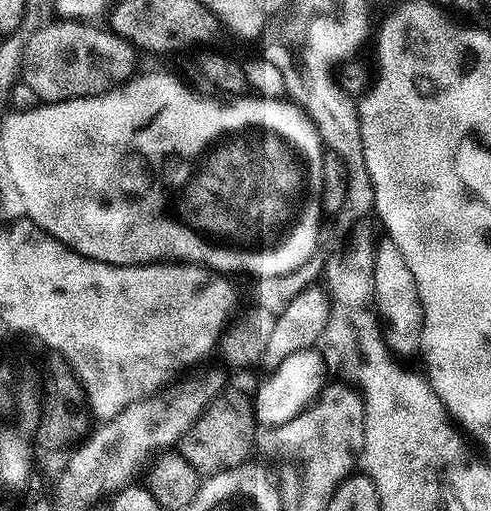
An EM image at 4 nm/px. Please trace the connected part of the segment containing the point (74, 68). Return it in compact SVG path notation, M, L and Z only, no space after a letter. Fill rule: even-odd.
M66 17L60 23L47 23L31 36L27 35L23 48L21 79L37 93L43 103L64 103L67 99L83 99L86 95L100 95L112 87L126 83L136 74L136 48L110 30L102 31L83 21Z

